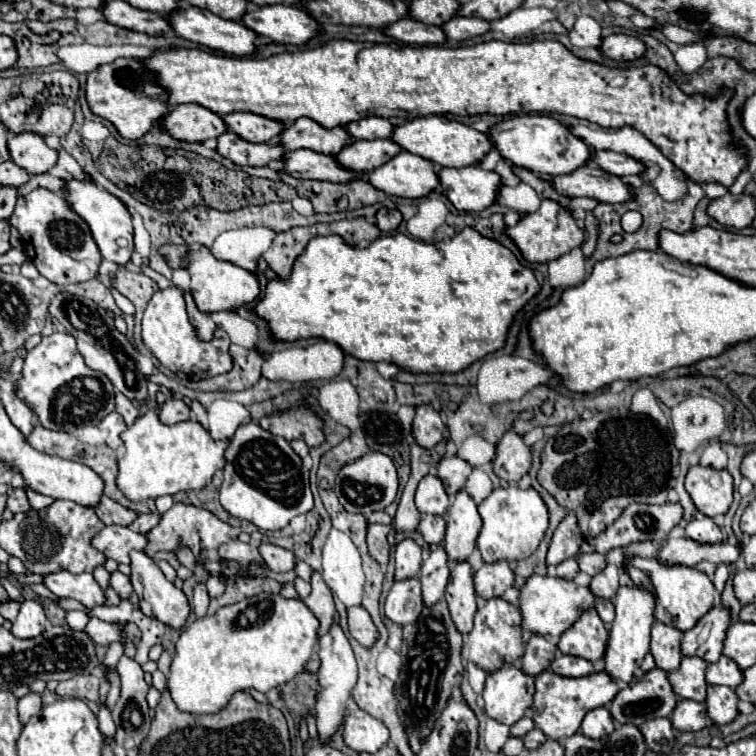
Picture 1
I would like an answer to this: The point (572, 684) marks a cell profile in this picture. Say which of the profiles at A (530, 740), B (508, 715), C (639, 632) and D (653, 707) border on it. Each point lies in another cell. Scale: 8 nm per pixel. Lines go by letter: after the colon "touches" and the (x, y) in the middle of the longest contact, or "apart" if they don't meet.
A: touches (541, 732)
B: touches (533, 693)
C: touches (611, 678)
D: touches (614, 696)

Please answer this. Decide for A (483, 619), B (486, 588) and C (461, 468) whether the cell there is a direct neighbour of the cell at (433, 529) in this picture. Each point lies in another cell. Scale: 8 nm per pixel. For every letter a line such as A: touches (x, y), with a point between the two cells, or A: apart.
A: apart
B: apart
C: apart

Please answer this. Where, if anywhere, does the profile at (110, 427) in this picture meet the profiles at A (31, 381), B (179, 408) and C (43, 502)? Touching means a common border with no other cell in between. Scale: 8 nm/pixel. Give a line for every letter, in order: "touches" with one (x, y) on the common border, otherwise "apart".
A: touches (104, 416)
B: apart
C: apart

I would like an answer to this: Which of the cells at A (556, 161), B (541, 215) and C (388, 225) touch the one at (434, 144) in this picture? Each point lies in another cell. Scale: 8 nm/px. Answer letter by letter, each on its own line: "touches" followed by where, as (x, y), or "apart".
A: touches (489, 139)
B: apart
C: apart

